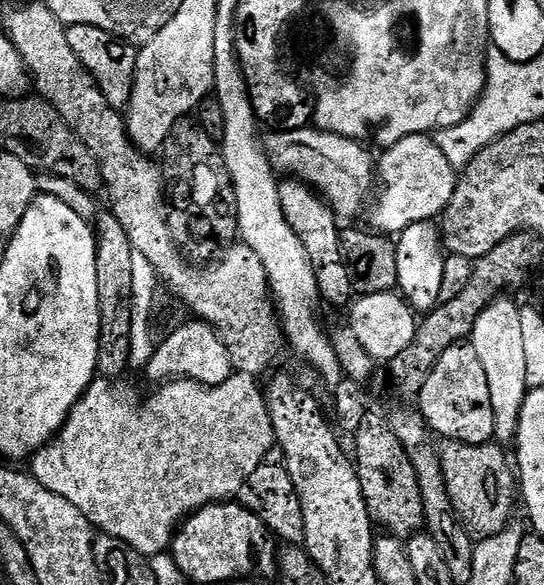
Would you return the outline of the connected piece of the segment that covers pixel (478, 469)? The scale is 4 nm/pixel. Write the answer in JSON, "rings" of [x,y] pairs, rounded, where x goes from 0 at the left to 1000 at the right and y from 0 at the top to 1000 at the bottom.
{"rings":[[[824,754],[814,762],[807,766],[805,779],[838,885],[851,894],[853,906],[869,916],[915,913],[934,899],[943,885],[941,865],[952,860],[952,826],[936,779],[932,785],[919,778],[921,766],[910,756],[873,764],[862,757]]]}

